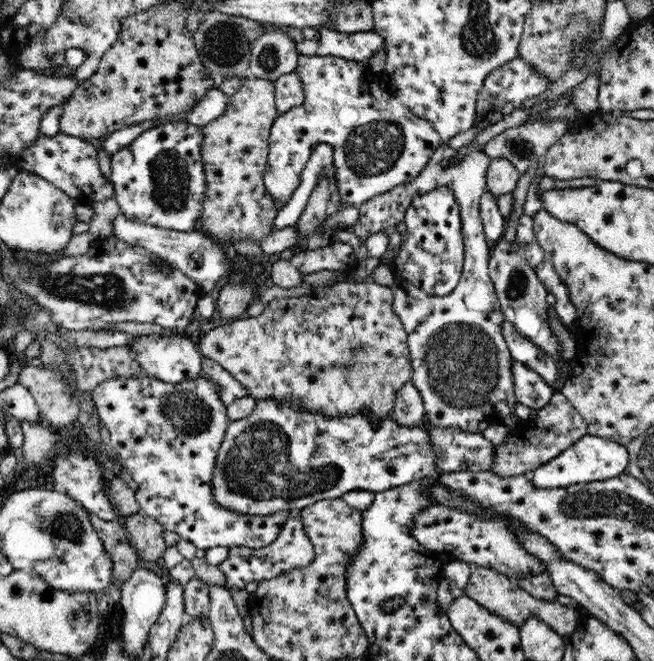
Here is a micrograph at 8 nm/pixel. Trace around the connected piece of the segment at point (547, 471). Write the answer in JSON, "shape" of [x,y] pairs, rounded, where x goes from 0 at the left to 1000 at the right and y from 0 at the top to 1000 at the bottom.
{"shape":[[[899,657],[876,675],[862,681],[856,690],[844,693],[813,714],[810,725],[826,738],[865,738],[875,732],[901,731],[927,726],[954,714],[962,700],[957,675]]]}

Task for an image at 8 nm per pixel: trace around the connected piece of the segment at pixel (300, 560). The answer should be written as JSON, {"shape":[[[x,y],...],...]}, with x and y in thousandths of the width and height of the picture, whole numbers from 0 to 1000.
{"shape":[[[442,776],[440,787],[428,799],[428,808],[422,817],[404,829],[379,829],[376,826],[358,826],[349,829],[349,844],[336,853],[336,864],[346,871],[347,880],[362,893],[373,893],[382,880],[414,877],[440,862],[450,859],[468,859],[480,847],[480,828],[468,808],[460,781]]]}

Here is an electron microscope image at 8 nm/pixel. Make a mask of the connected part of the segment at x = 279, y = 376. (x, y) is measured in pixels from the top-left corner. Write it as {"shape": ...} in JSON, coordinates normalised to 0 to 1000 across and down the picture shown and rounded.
{"shape":[[[521,425],[511,431],[480,434],[469,446],[416,454],[405,463],[399,478],[372,478],[356,486],[355,490],[324,496],[318,505],[310,505],[306,510],[306,517],[300,519],[301,530],[306,533],[306,537],[326,545],[330,551],[336,551],[336,555],[349,561],[367,582],[373,582],[378,590],[378,599],[384,599],[390,605],[410,605],[410,602],[439,605],[462,620],[482,623],[492,629],[541,629],[544,623],[561,623],[561,628],[570,638],[581,641],[596,623],[601,623],[606,593],[628,575],[631,563],[624,525],[624,505],[613,483],[601,467],[602,445],[602,434],[581,431],[572,425],[552,428]]]}

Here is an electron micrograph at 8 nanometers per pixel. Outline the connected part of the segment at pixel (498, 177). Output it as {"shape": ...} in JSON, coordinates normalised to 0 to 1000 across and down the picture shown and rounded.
{"shape":[[[755,239],[749,242],[745,254],[743,284],[758,301],[771,293],[780,293],[789,284],[797,262],[772,239]]]}

